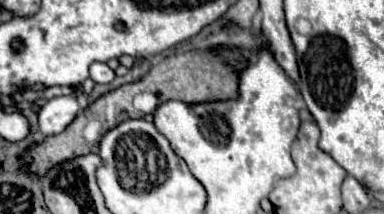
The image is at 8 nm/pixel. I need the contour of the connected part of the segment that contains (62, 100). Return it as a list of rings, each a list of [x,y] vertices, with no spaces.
[[[75,95],[69,97],[53,97],[37,111],[39,131],[41,135],[59,135],[65,127],[75,119],[79,111],[79,103]]]

